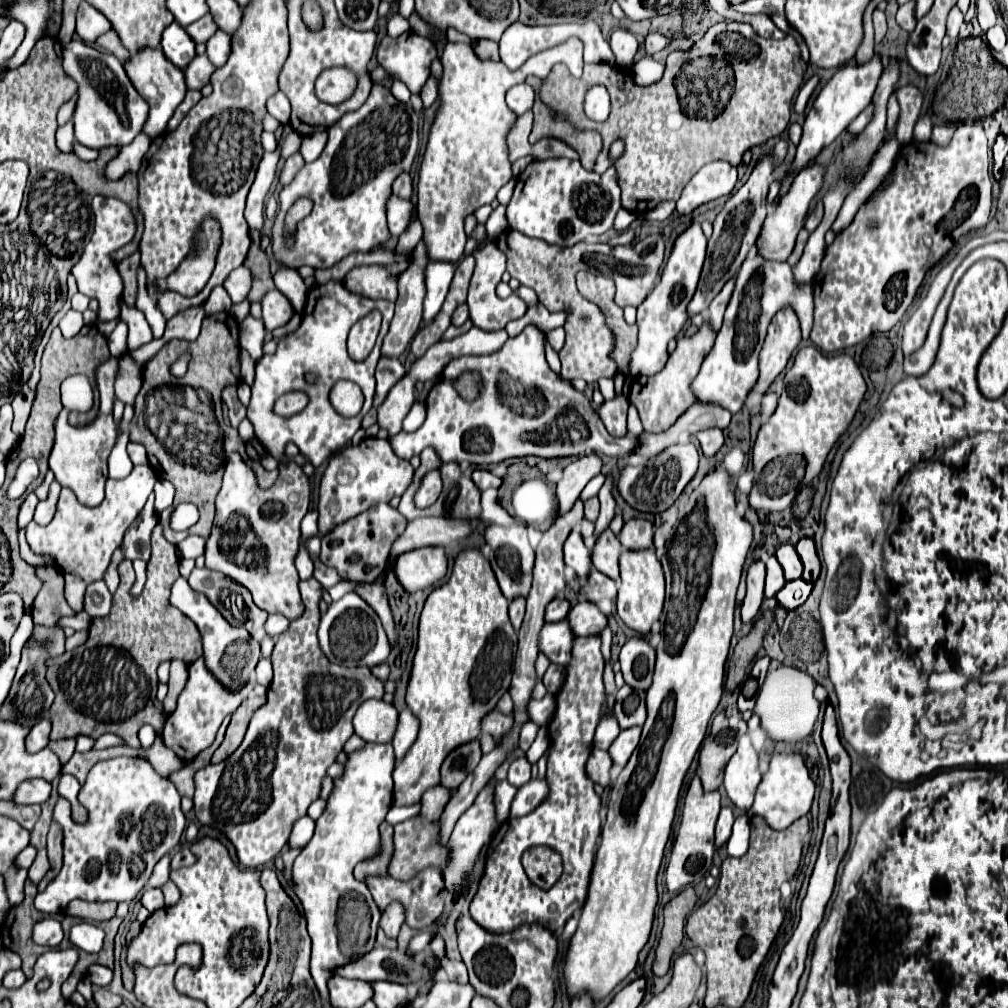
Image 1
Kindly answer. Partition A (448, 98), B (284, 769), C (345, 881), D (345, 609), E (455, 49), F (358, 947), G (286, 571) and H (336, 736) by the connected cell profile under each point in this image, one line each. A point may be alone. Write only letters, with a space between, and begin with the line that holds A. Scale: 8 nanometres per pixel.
A E
B H
C F
D
G

